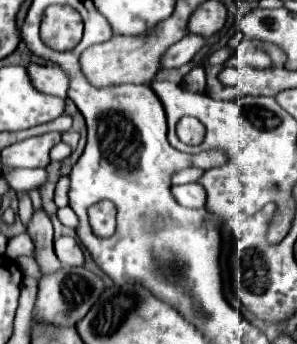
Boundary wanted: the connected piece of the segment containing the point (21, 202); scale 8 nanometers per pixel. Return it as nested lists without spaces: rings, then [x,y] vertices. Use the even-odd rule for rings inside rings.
[[[26,193],[18,195],[18,217],[22,219],[24,225],[30,221],[32,213],[34,213],[34,209],[32,209],[32,201],[30,201],[30,197],[28,197]]]

